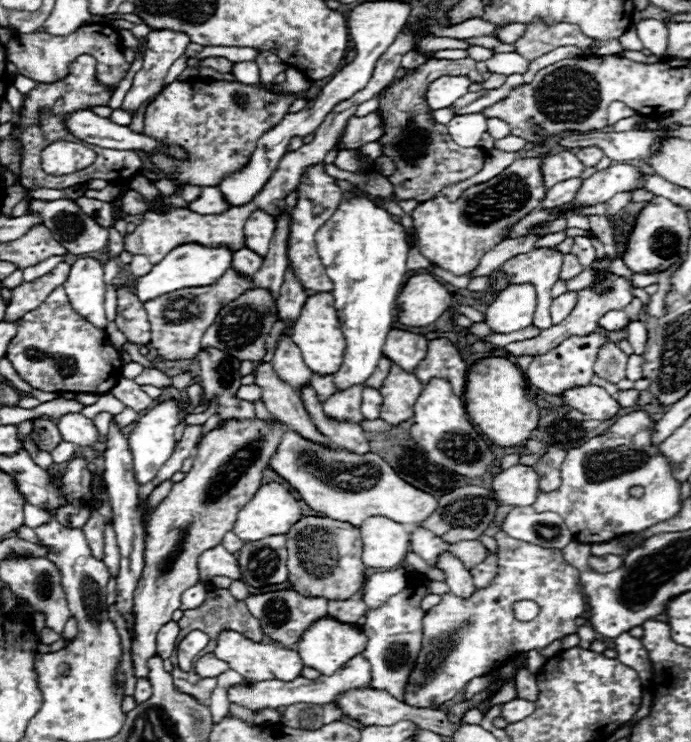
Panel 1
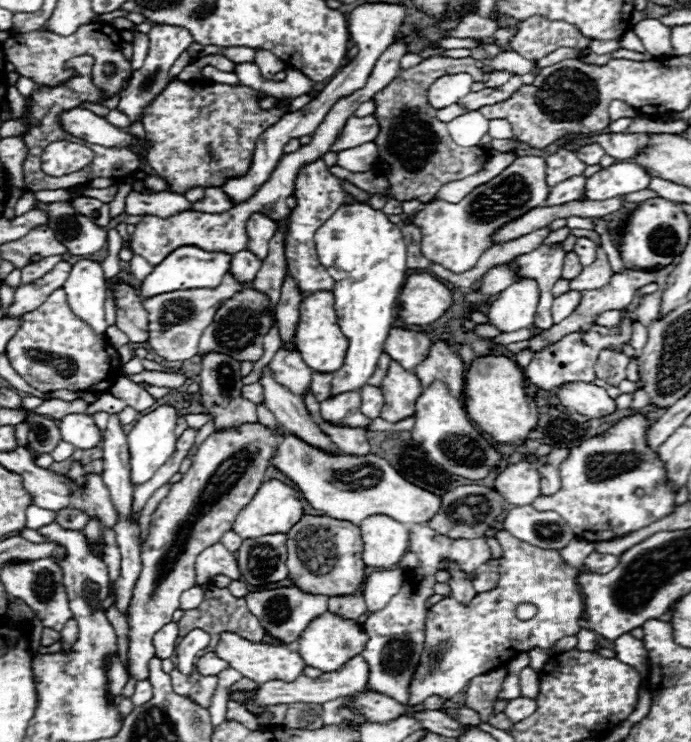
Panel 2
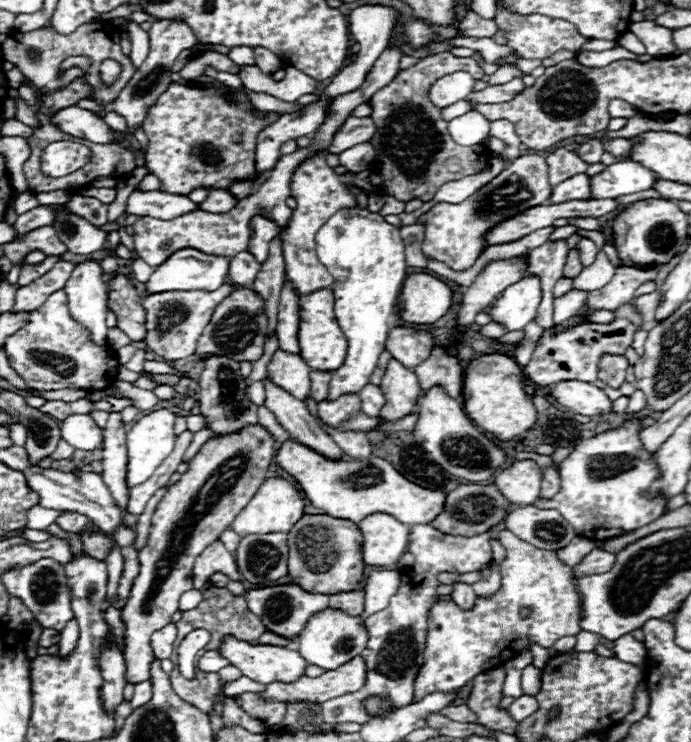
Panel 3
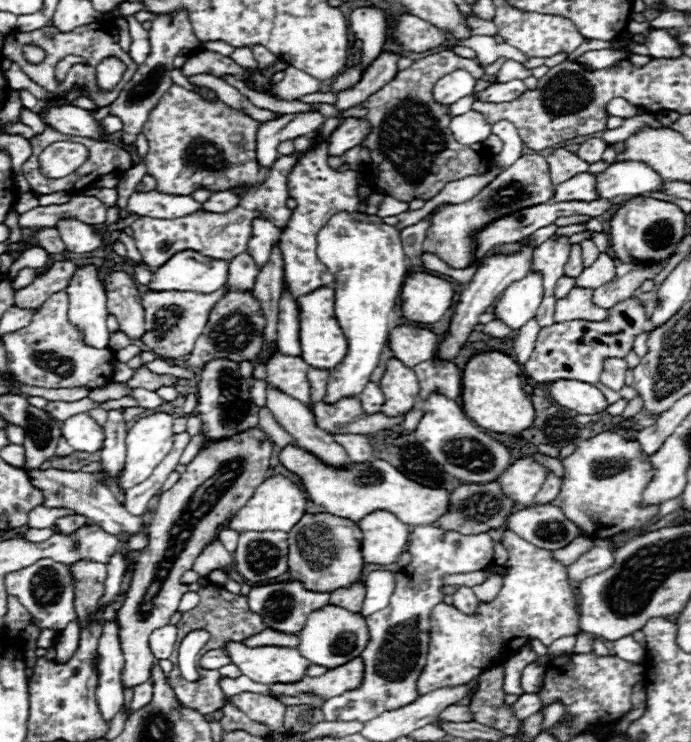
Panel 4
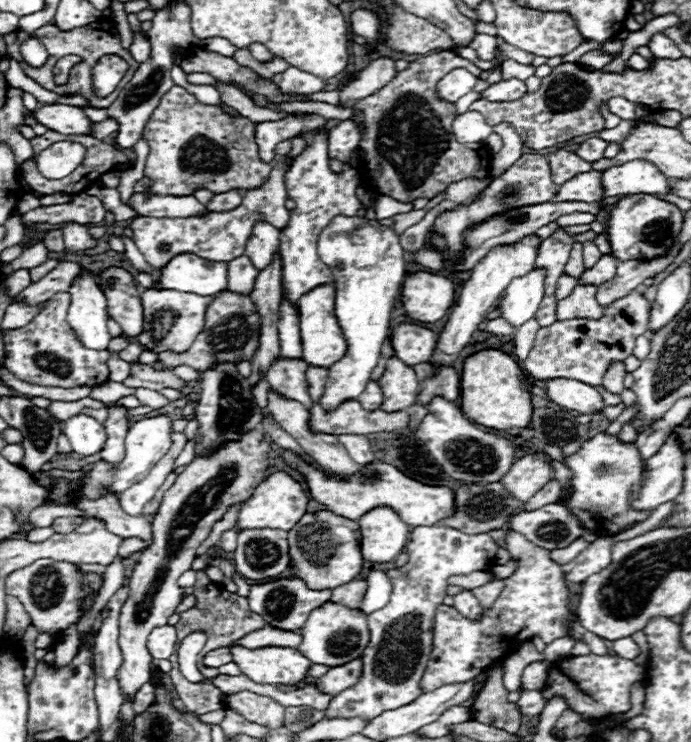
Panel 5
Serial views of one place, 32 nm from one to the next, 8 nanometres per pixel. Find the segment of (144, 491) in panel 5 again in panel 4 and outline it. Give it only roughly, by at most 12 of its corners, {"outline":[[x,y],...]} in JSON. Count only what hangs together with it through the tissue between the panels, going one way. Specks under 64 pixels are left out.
{"outline":[[174,434],[172,452],[142,484],[126,490],[124,508],[142,516],[148,500],[178,466],[190,434]]}

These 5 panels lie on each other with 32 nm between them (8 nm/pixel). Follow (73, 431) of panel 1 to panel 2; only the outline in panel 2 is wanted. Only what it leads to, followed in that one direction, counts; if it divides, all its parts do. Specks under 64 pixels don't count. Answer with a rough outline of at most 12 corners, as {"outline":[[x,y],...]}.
{"outline":[[86,414],[64,416],[64,442],[96,448],[102,434]]}

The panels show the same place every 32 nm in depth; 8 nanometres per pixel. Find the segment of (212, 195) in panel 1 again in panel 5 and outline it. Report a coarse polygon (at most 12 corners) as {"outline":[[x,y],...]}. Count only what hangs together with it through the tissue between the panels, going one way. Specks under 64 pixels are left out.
{"outline":[[238,190],[214,194],[208,212],[228,212],[240,206]]}

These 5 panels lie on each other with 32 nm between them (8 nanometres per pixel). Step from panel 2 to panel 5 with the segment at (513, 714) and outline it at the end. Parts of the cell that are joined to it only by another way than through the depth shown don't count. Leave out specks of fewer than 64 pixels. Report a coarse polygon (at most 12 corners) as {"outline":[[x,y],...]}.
{"outline":[[540,690],[522,692],[522,716],[540,714],[546,706]]}

